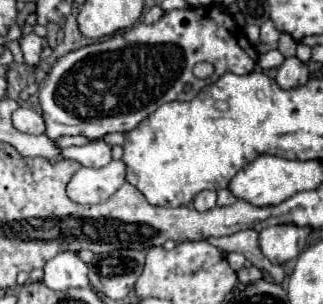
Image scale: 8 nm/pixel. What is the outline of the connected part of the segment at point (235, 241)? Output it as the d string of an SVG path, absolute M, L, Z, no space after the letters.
M243 230L233 236L223 236L219 240L209 240L217 248L227 248L227 252L239 252L243 254L253 266L265 270L275 282L281 282L285 278L281 266L273 266L259 250L259 234L255 230Z

